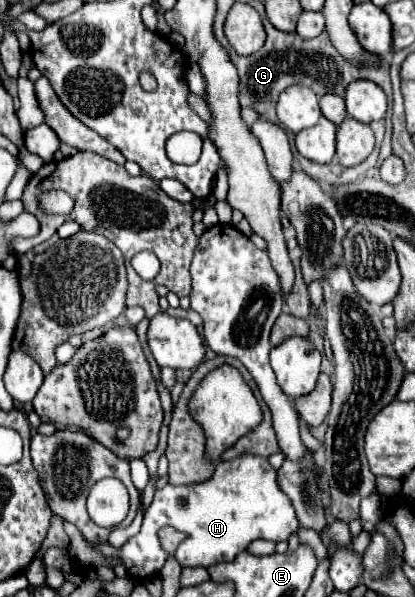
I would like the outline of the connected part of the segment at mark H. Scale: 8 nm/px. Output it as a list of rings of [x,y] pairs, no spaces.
[[[240,454],[234,460],[228,462],[220,462],[216,466],[216,472],[212,474],[210,480],[206,482],[198,482],[198,484],[184,484],[184,486],[174,486],[174,484],[166,484],[164,488],[156,490],[152,504],[148,506],[146,514],[144,514],[144,522],[142,528],[136,536],[132,536],[122,548],[114,548],[108,542],[98,542],[98,544],[90,544],[94,550],[98,550],[104,558],[114,560],[118,564],[122,564],[128,570],[128,576],[132,580],[138,580],[138,574],[156,574],[162,570],[166,562],[166,553],[160,542],[158,542],[158,530],[162,526],[172,526],[176,530],[180,530],[182,534],[186,534],[184,542],[182,542],[176,552],[175,558],[182,568],[186,566],[214,566],[220,562],[230,562],[236,558],[236,554],[244,552],[254,540],[262,538],[262,540],[270,540],[270,542],[280,542],[280,540],[288,540],[288,536],[298,530],[298,518],[296,512],[292,508],[290,498],[282,492],[282,488],[278,486],[278,474],[272,468],[272,464],[268,462],[268,458],[260,456],[260,454]]]

